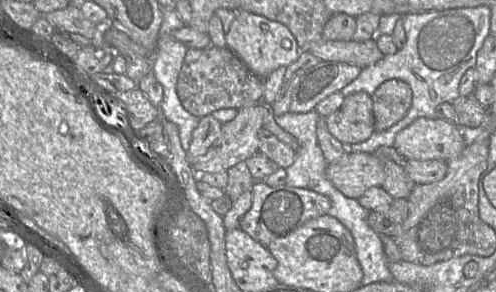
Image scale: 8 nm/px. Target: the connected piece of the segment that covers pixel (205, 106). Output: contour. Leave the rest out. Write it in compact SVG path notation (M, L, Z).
M228 47L189 48L179 71L177 96L186 111L197 118L219 109L240 109L263 100L262 78L252 73Z

